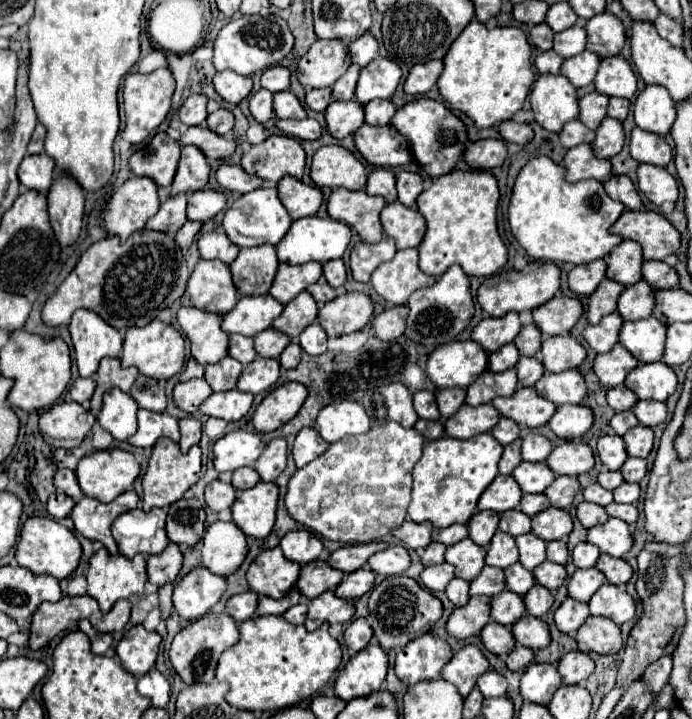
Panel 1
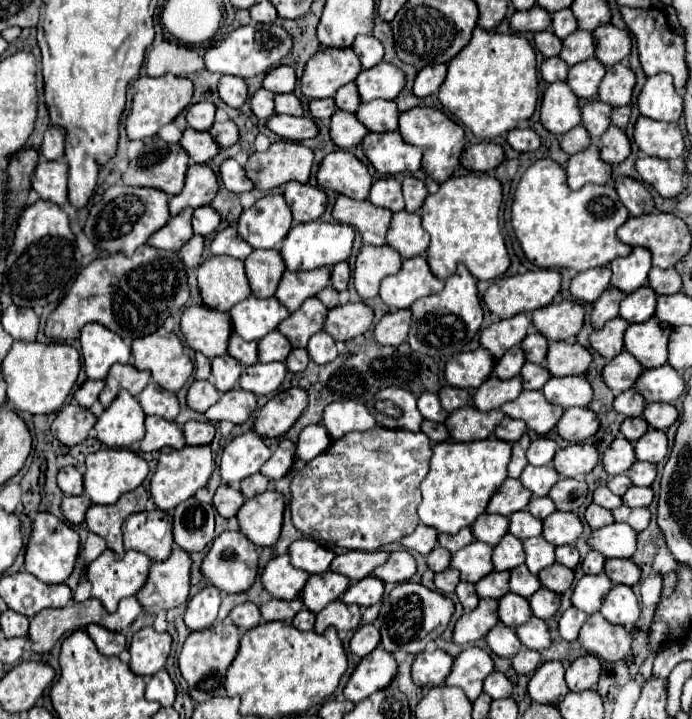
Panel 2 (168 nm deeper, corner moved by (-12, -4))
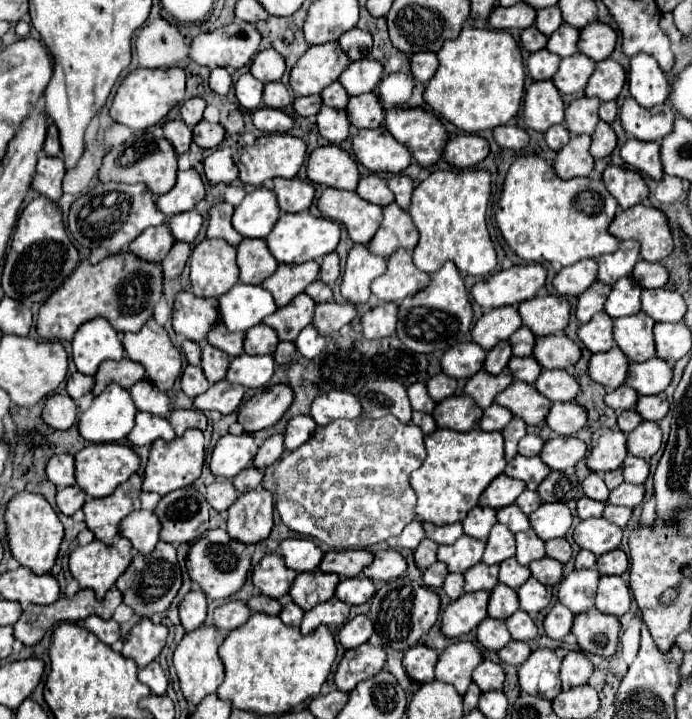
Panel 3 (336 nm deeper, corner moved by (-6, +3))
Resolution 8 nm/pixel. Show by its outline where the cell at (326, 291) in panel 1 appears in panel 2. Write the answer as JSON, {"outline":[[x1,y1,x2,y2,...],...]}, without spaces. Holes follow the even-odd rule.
{"outline":[[328,286,328,288,324,288,324,290,318,294,318,300,320,300,326,308,336,308,336,306,338,306,338,292,336,292,332,286]]}

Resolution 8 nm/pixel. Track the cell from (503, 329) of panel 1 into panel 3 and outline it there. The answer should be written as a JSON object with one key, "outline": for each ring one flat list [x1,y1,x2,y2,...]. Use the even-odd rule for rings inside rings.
{"outline":[[498,307,482,315,474,329,472,339,486,351,490,351,498,341,510,339,510,335,522,325,522,319,514,307]]}

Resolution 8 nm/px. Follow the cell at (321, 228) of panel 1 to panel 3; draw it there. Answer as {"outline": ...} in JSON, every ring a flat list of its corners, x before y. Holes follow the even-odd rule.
{"outline":[[310,213,280,215,272,233,266,237,266,243,278,263,306,263,310,259,320,261,324,255,332,253,340,241,340,225,324,217,312,217]]}

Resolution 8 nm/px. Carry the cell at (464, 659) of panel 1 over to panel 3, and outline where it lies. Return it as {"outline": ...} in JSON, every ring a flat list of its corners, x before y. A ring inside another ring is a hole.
{"outline":[[458,641,444,649,436,663,436,679,450,683,458,689,460,695,472,683,472,671,482,663,482,653,470,641]]}

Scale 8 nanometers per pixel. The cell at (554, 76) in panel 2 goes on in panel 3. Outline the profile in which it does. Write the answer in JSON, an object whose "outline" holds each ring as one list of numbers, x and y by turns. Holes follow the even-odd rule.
{"outline":[[542,49,528,57,528,71,534,81,552,79,554,73,558,71,558,65,560,65,560,57,550,53,548,49]]}

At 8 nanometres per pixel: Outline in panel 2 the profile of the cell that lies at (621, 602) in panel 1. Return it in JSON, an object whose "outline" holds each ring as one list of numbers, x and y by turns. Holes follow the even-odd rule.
{"outline":[[614,584,604,598,600,614,612,624,620,624,626,628,634,626,640,616,640,606,632,588,626,584]]}

